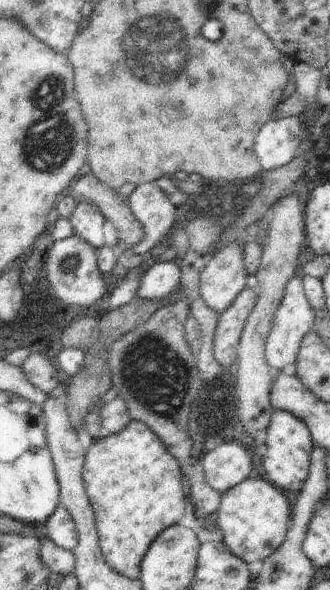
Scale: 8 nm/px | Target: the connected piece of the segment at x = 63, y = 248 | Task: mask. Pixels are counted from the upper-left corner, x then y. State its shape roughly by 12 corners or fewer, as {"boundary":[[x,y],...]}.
{"boundary":[[72,234],[46,255],[57,298],[85,309],[108,290],[98,249]]}

